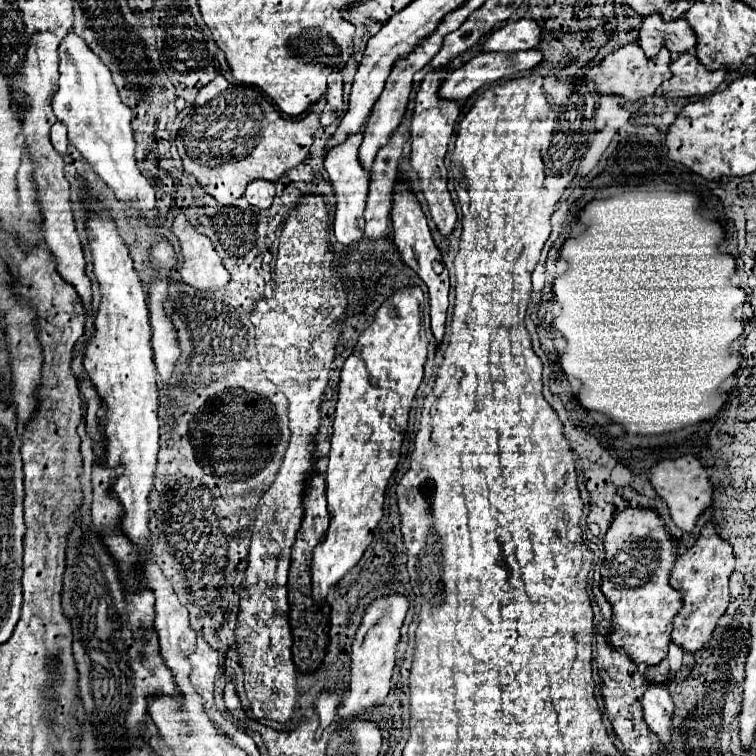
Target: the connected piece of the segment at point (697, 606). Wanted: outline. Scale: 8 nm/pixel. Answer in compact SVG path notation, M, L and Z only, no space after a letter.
M707 524L701 530L701 536L697 538L695 546L677 558L669 584L677 592L681 592L683 608L675 614L671 640L677 646L681 646L685 652L697 654L709 646L717 620L725 614L727 604L729 604L729 584L727 582L733 572L733 564L735 564L735 558L733 558L731 546L727 544L727 540L723 540L715 534L713 524Z

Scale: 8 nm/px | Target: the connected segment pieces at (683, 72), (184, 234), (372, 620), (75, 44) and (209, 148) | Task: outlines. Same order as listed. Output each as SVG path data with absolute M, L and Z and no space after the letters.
M695 52L681 54L671 62L671 80L661 84L661 94L667 98L689 98L689 96L709 96L725 80L725 70L709 72L699 66Z
M179 214L173 220L171 230L173 234L177 234L181 242L181 254L183 254L181 278L185 284L199 290L209 290L209 288L221 288L229 282L229 274L221 264L221 258L217 256L215 248L211 246L211 240L195 232L195 228L187 222L185 214Z
M397 592L377 598L375 602L371 602L371 606L367 606L361 626L351 644L351 682L349 682L349 694L339 706L341 718L379 706L389 694L391 674L395 666L395 646L401 638L401 626L403 626L407 610L409 610L407 598Z
M73 32L59 46L61 78L53 94L51 106L59 122L69 128L69 142L95 168L95 172L109 184L121 202L133 204L147 214L143 220L153 224L155 216L155 188L145 180L135 160L135 140L131 134L131 110L119 100L119 92L111 82L111 72L103 62L87 50L87 44Z
M217 76L207 86L203 86L197 94L195 112L187 114L181 122L181 132L177 136L177 150L183 160L183 168L197 178L203 190L213 196L217 202L235 202L243 196L245 188L253 180L269 180L275 182L285 176L293 166L301 164L309 156L309 148L313 144L313 134L319 128L319 116L309 112L307 116L287 118L281 114L273 102L267 102L267 94L259 88L235 86L227 82L223 76Z

